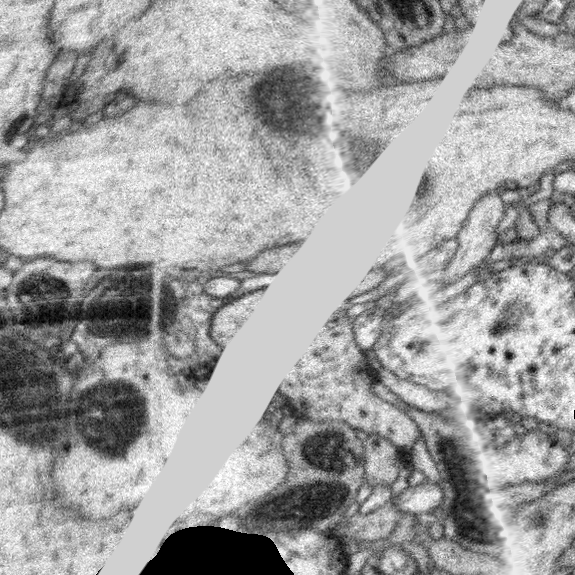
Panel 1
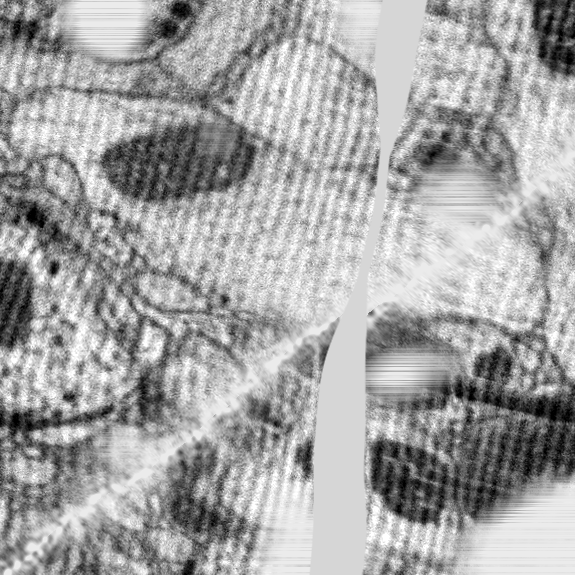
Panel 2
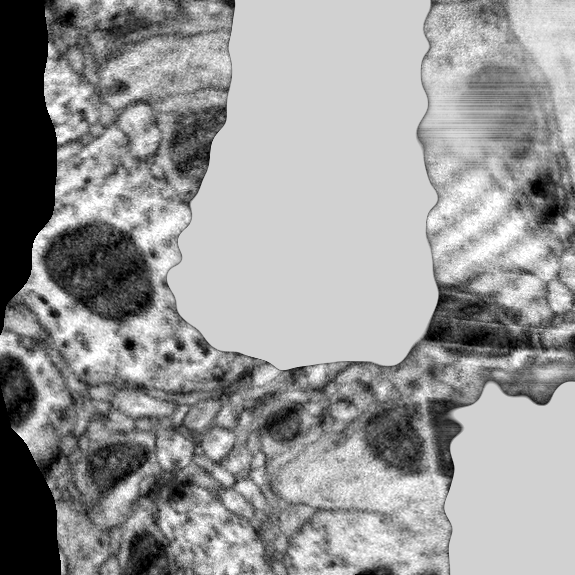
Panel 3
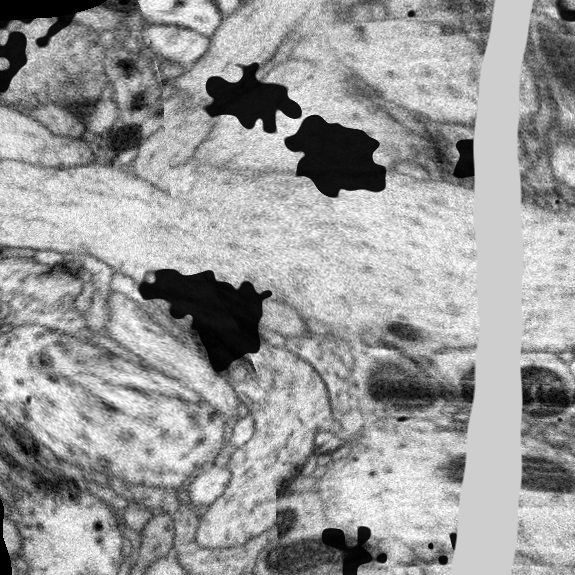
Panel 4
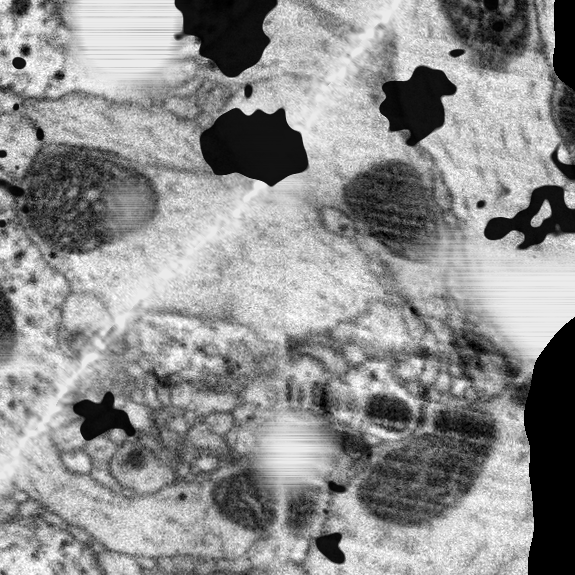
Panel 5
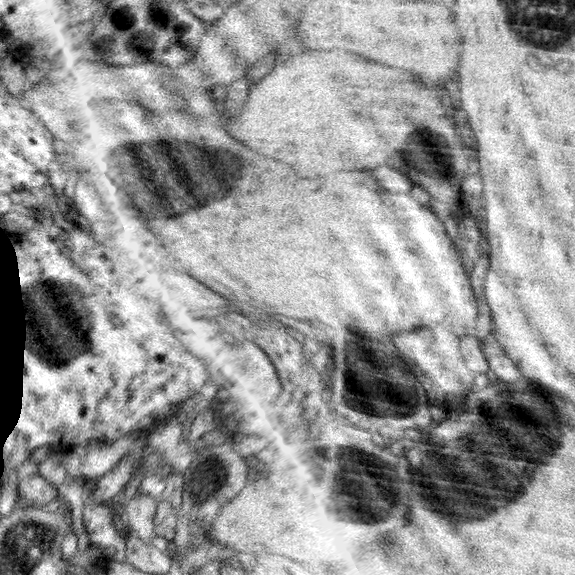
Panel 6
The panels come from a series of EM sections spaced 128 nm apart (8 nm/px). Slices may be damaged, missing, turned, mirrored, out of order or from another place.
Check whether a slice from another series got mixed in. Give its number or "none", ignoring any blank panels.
none

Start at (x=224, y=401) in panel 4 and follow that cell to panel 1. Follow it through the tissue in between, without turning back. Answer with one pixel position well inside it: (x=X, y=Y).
(x=477, y=240)

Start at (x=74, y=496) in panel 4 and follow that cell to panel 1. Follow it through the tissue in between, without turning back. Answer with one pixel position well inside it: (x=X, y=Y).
(x=532, y=458)

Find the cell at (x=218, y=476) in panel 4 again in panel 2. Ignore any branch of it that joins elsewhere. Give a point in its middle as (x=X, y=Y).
(x=63, y=435)

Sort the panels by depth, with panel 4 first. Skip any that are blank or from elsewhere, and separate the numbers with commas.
4, 1, 2, 6, 3, 5

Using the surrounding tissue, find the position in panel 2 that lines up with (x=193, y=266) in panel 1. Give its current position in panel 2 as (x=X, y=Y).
(x=273, y=312)

